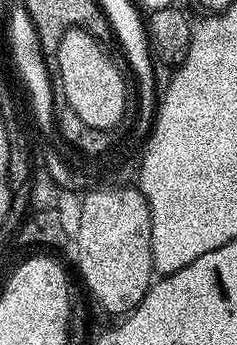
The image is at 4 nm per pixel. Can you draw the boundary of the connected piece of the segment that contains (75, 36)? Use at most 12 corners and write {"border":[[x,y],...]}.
{"border":[[82,28],[54,58],[67,110],[96,130],[124,119],[128,87]]}

